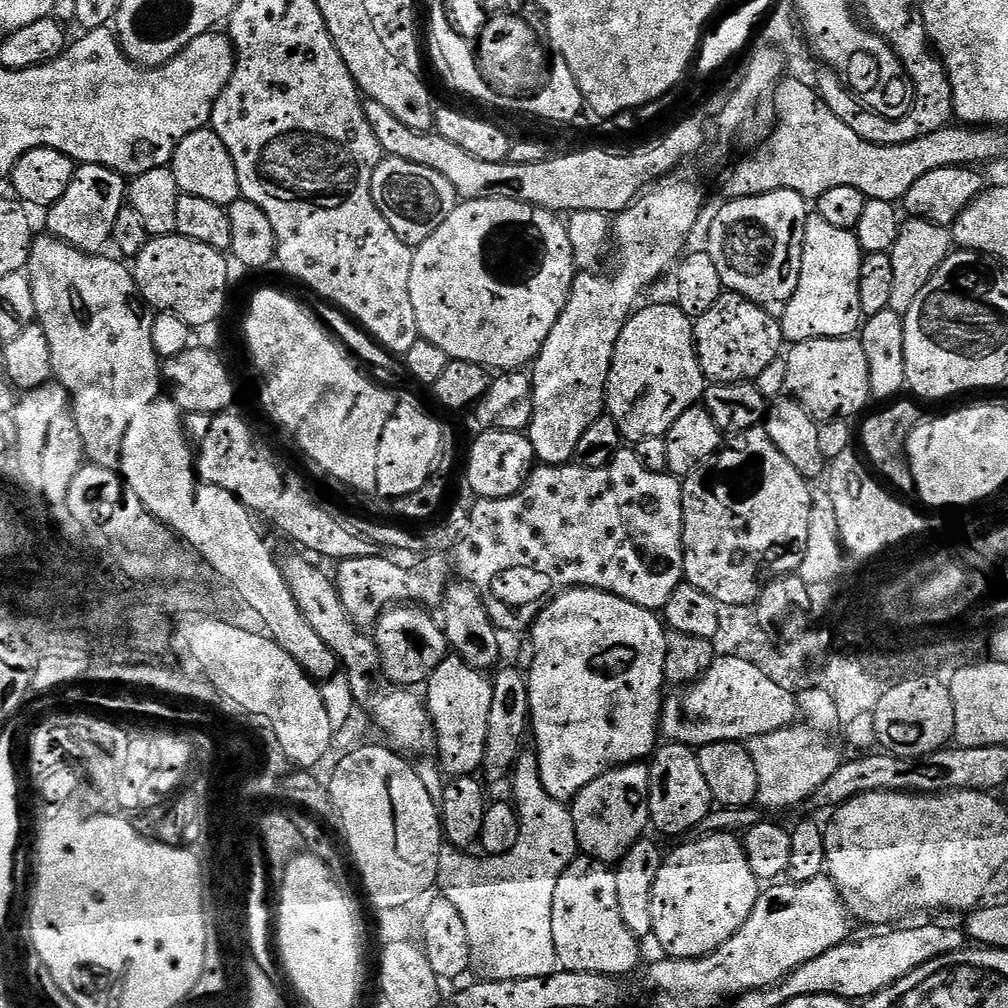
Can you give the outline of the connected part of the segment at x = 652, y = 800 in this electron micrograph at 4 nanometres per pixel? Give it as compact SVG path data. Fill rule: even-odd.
M665 743L655 749L648 764L648 819L651 827L665 832L668 836L680 836L683 832L699 829L702 818L713 811L714 801L710 794L710 786L706 786L706 777L702 775L702 766L698 766L696 752L687 744Z

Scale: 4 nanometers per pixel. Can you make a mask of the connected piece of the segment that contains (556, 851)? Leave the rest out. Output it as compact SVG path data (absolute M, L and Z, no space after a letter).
M521 755L514 765L511 780L513 794L524 796L524 809L521 807L518 812L518 842L514 842L508 852L503 852L500 856L485 855L484 860L479 860L476 856L467 856L467 851L444 846L434 856L435 887L440 887L439 895L448 900L454 910L458 910L464 937L468 939L471 967L477 968L479 975L485 980L517 980L523 976L549 976L557 971L556 947L552 934L554 886L578 855L574 818L569 805L546 794L540 781L540 771L536 769L535 755Z

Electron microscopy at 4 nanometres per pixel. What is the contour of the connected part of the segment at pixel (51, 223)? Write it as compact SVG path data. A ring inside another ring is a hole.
M80 164L66 194L47 209L48 228L57 241L93 254L109 247L118 210L126 206L126 180L120 173L101 164Z

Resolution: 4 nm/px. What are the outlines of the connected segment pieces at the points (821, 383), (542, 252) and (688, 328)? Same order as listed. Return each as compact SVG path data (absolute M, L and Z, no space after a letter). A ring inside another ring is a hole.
M843 336L807 340L792 344L787 352L787 395L798 401L811 416L824 420L852 418L855 412L863 413L863 408L870 404L870 362L859 339Z
M466 200L457 203L457 208L421 242L415 245L410 270L410 302L414 302L414 318L418 322L421 337L429 340L438 350L447 354L449 360L470 362L485 370L520 370L531 365L540 353L554 322L562 314L568 301L568 292L572 289L574 275L574 257L568 240L568 232L563 219L557 218L546 208L536 208L525 204L523 200Z
M674 302L646 304L637 307L624 324L608 371L606 412L618 426L621 437L629 442L666 435L680 415L703 401L706 387L706 377L696 357L693 317L687 316Z

